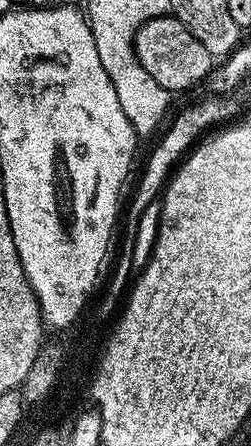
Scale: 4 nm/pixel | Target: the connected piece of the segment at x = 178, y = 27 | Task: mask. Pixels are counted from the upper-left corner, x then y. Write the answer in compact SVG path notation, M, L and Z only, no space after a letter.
M163 16L148 20L136 32L134 37L134 51L144 64L144 72L156 80L165 90L190 90L197 82L205 83L216 66L216 59L210 55L208 48L192 36L190 29L182 21L173 16Z

